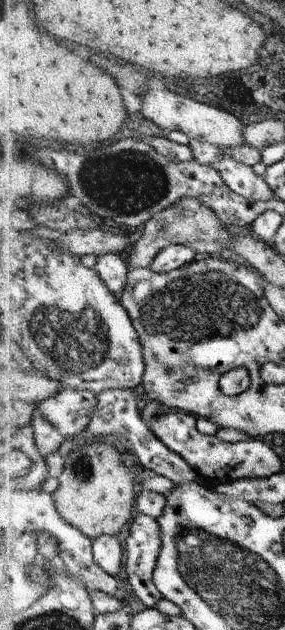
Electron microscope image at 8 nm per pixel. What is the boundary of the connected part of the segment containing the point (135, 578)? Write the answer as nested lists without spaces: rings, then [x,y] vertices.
[[[140,513],[133,522],[130,536],[127,538],[127,565],[128,582],[131,583],[133,592],[138,596],[139,604],[148,609],[156,609],[160,601],[165,597],[156,586],[156,568],[159,567],[160,556],[163,555],[164,538],[163,526],[159,519],[146,513]]]

